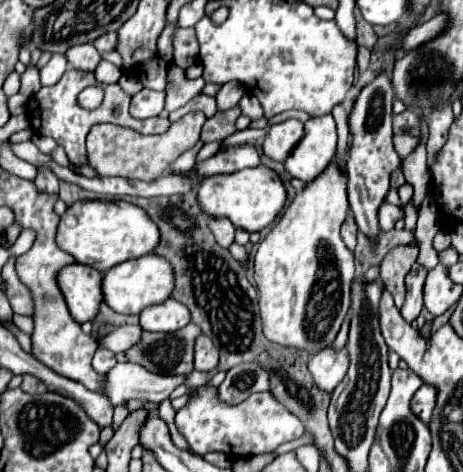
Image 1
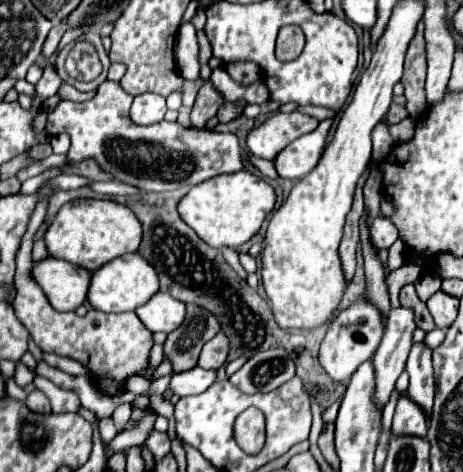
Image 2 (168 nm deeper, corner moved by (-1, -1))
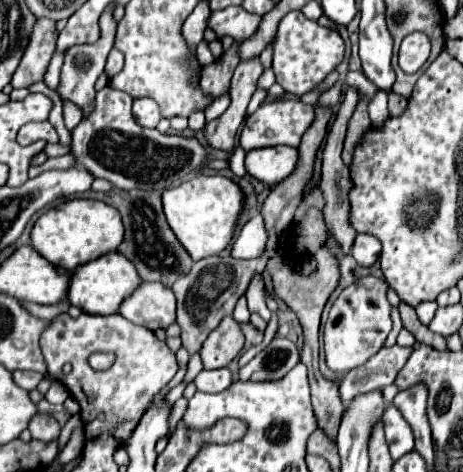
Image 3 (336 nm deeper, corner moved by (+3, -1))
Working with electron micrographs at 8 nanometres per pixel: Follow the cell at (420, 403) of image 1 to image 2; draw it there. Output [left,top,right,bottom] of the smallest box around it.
[393,396,427,438]

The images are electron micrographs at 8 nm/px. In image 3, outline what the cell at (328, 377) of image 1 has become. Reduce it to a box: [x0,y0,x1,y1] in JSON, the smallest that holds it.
[325,276,391,374]

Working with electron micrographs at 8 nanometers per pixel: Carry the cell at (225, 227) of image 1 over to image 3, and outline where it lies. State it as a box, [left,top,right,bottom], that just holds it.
[233,296,249,324]

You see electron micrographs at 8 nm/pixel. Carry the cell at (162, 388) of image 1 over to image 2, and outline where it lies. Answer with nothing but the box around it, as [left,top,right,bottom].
[169,366,215,396]

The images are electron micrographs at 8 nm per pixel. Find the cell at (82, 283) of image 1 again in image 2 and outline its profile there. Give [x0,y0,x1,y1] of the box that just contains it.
[33,258,91,312]

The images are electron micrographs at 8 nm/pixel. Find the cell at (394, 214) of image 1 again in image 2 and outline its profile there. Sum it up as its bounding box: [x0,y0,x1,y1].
[371,216,399,250]

